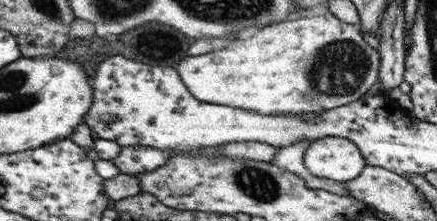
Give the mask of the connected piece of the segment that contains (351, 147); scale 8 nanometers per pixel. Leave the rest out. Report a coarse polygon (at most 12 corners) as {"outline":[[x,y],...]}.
{"outline":[[341,136],[317,138],[304,153],[308,170],[341,183],[368,165]]}

